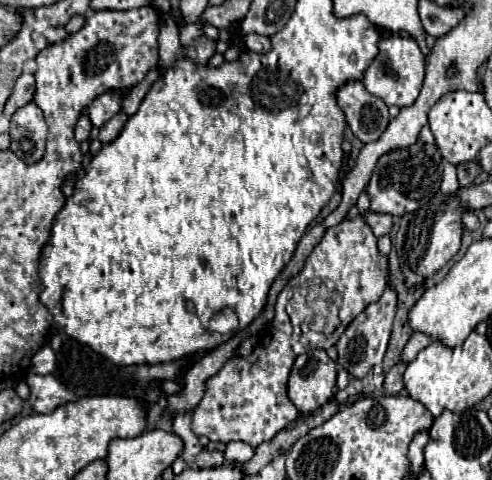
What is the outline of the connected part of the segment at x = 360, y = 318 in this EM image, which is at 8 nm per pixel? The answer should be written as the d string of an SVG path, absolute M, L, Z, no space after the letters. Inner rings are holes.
M386 288L386 292L382 294L382 298L374 304L370 304L362 314L358 314L350 324L348 328L344 330L344 334L340 336L336 348L338 348L338 360L336 364L346 370L352 378L364 378L372 366L376 364L376 350L378 350L378 344L382 340L388 340L390 336L390 330L392 330L392 318L394 318L394 312L396 312L396 292Z

